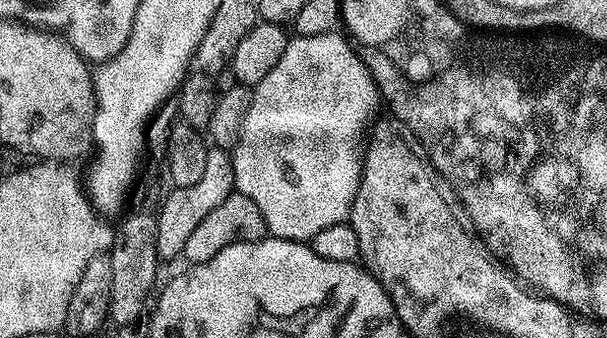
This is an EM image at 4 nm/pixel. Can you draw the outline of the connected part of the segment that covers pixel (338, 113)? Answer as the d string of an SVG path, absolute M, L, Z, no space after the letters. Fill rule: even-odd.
M339 31L330 34L314 34L313 36L293 35L288 41L282 58L278 58L278 66L262 78L262 82L254 85L250 110L246 113L246 122L242 122L242 134L238 138L236 147L231 149L232 165L234 166L234 178L236 179L235 191L246 194L262 210L262 218L266 218L266 226L269 233L277 240L298 240L301 242L311 241L318 230L326 230L326 226L345 223L351 217L352 203L358 194L360 175L364 170L364 150L366 137L370 132L370 125L377 115L376 107L381 107L380 92L372 77L372 69L366 63L360 61L360 56L351 48L353 45L340 37Z

